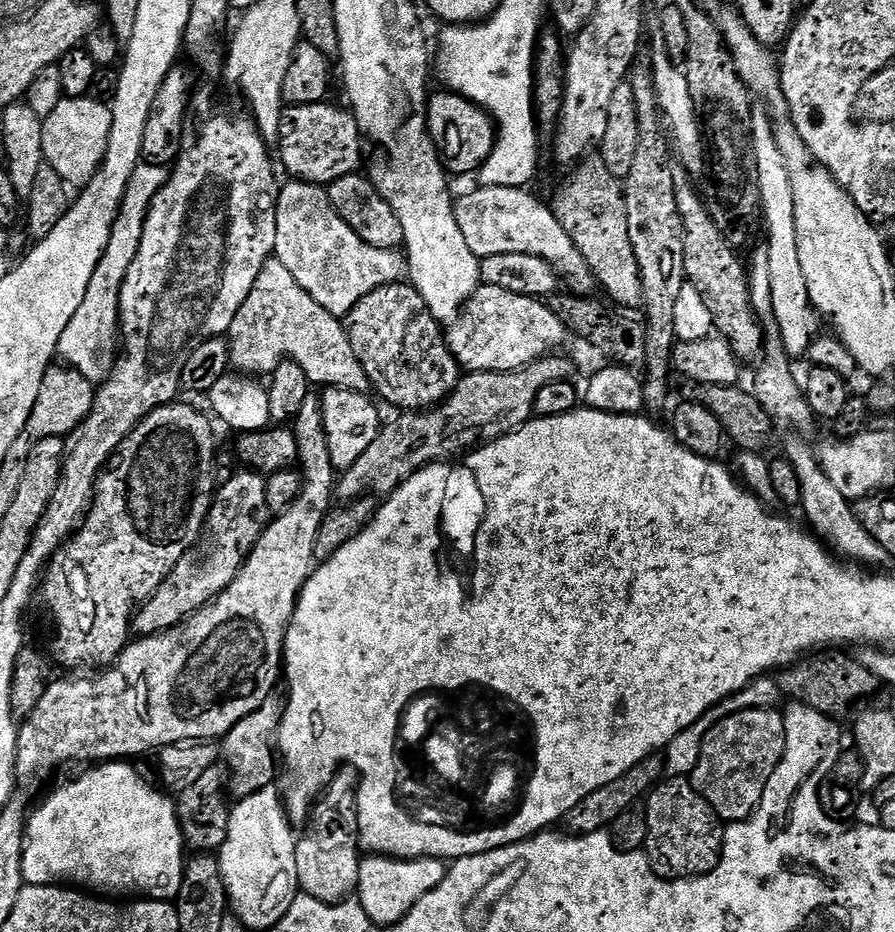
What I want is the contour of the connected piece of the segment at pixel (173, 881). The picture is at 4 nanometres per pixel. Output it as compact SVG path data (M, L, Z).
M100 762L97 763L95 766L89 767L87 770L89 772L84 772L81 774L77 780L72 780L69 784L64 784L61 788L56 788L53 790L52 793L49 794L48 797L45 798L44 801L41 802L40 805L33 807L31 809L30 815L27 817L26 820L26 827L24 829L24 856L21 857L22 860L22 874L24 875L24 883L25 885L30 884L50 884L53 886L59 885L61 882L67 882L69 885L75 886L77 889L80 890L87 890L89 893L92 894L99 894L101 897L104 898L124 898L127 892L132 892L136 888L136 896L140 898L147 898L150 900L166 900L169 902L175 901L179 894L180 887L182 886L183 876L184 876L184 869L186 863L186 855L184 856L184 852L186 853L186 845L184 843L184 835L182 834L182 830L180 829L180 823L178 822L178 818L176 817L176 805L174 803L173 797L171 795L165 794L163 791L155 792L154 789L151 788L150 785L147 784L146 781L143 780L142 777L139 776L138 773L135 772L134 769L131 768L131 763L128 762Z

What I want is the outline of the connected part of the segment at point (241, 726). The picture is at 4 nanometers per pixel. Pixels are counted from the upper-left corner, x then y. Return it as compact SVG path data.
M273 694L262 702L258 710L254 710L242 722L235 724L222 738L222 760L228 763L226 767L226 792L233 801L245 800L250 794L258 794L258 790L269 787L276 776L276 764L278 768L278 741L280 739L280 723L284 717L285 701L279 700L279 695Z

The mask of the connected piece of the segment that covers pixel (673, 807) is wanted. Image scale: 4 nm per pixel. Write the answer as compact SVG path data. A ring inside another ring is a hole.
M680 778L661 779L660 783L648 793L644 813L648 823L644 848L652 867L652 873L663 880L682 880L705 876L707 872L716 869L720 861L720 852L724 849L725 825L717 812L710 806L710 802L706 802L706 798L702 798L702 794L698 794L691 783Z

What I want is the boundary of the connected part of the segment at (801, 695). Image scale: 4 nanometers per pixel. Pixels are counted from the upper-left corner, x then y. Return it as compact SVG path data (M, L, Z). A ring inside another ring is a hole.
M828 650L823 653L824 660L812 660L816 658L805 658L791 667L791 670L780 670L775 673L774 684L784 696L789 696L789 701L805 704L807 708L813 708L818 710L822 714L833 718L841 718L852 707L855 706L859 700L864 700L867 696L872 696L876 692L876 686L878 686L878 680L866 668L866 666L859 660L852 656L847 656L847 651L844 650Z

